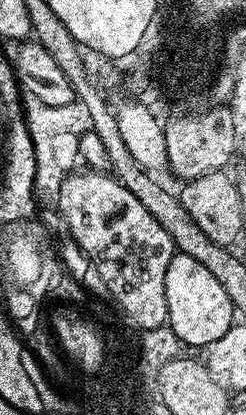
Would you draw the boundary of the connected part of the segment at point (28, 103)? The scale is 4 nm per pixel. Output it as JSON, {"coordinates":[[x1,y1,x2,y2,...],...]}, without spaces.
{"coordinates":[[24,92,22,101,36,156,35,198,41,207,55,207,60,201,61,186,68,175,73,173,78,156,78,136,74,131,64,128,89,129,92,124,90,114,85,104,77,100,70,106,50,107,35,95]]}

